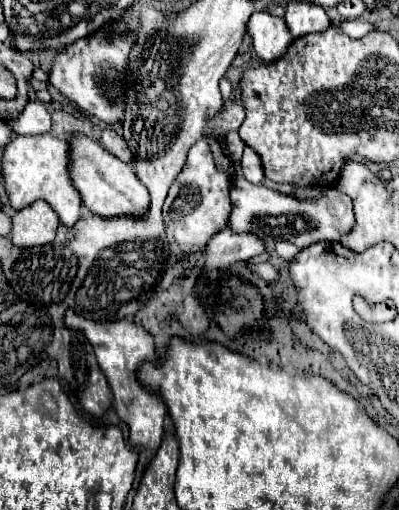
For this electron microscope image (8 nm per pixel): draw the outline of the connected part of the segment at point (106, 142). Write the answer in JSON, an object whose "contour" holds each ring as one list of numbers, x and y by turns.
{"contour":[[104,128,102,136,100,136,100,144,112,152,114,156,118,156,122,162,132,162,132,154,124,142,124,138,120,138,112,128]]}

